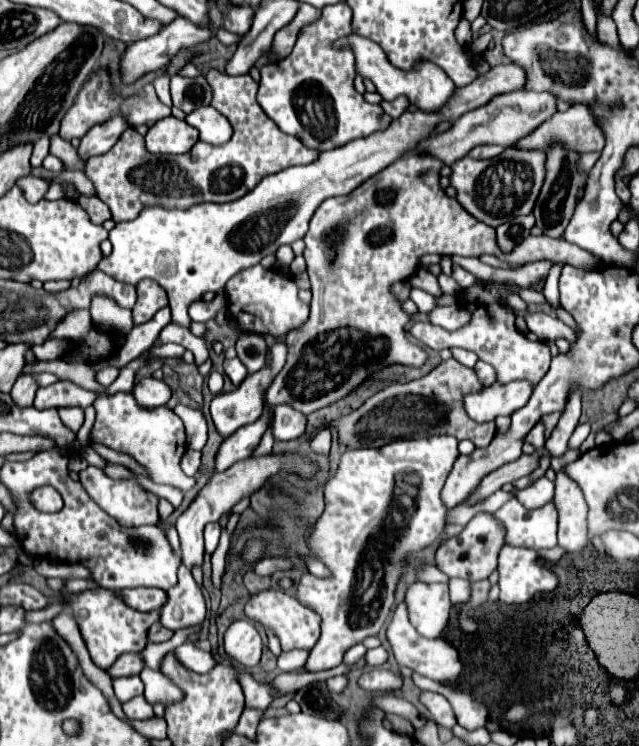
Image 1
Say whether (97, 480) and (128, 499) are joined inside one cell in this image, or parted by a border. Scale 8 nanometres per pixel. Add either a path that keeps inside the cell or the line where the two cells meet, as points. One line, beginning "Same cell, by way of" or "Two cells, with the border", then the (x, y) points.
Same cell, by way of (111, 504), (125, 492)

